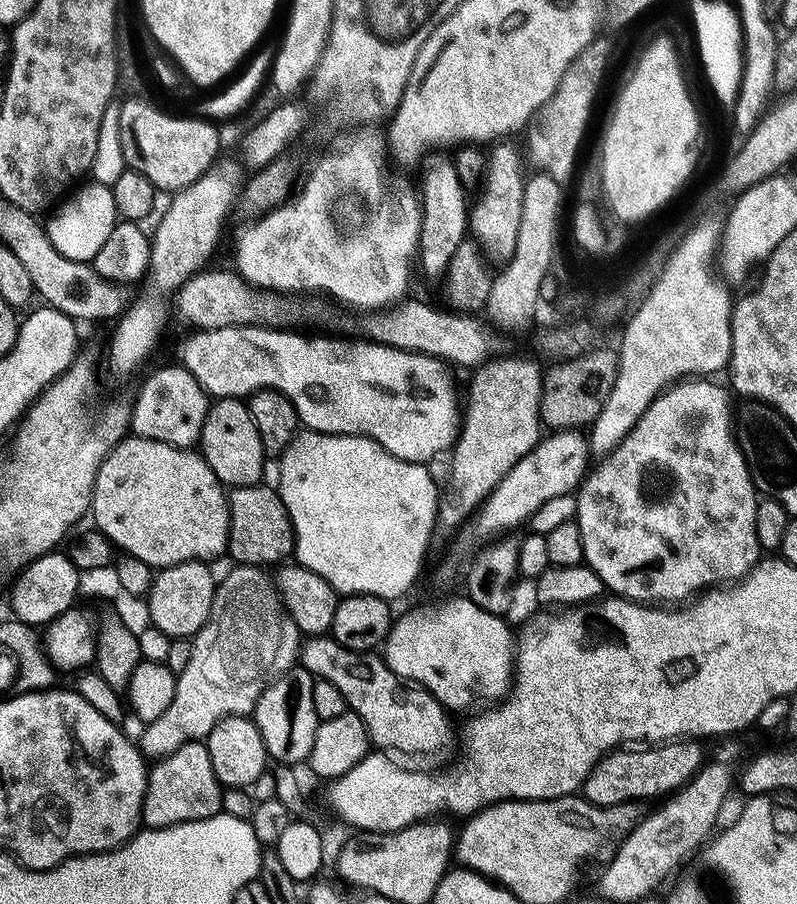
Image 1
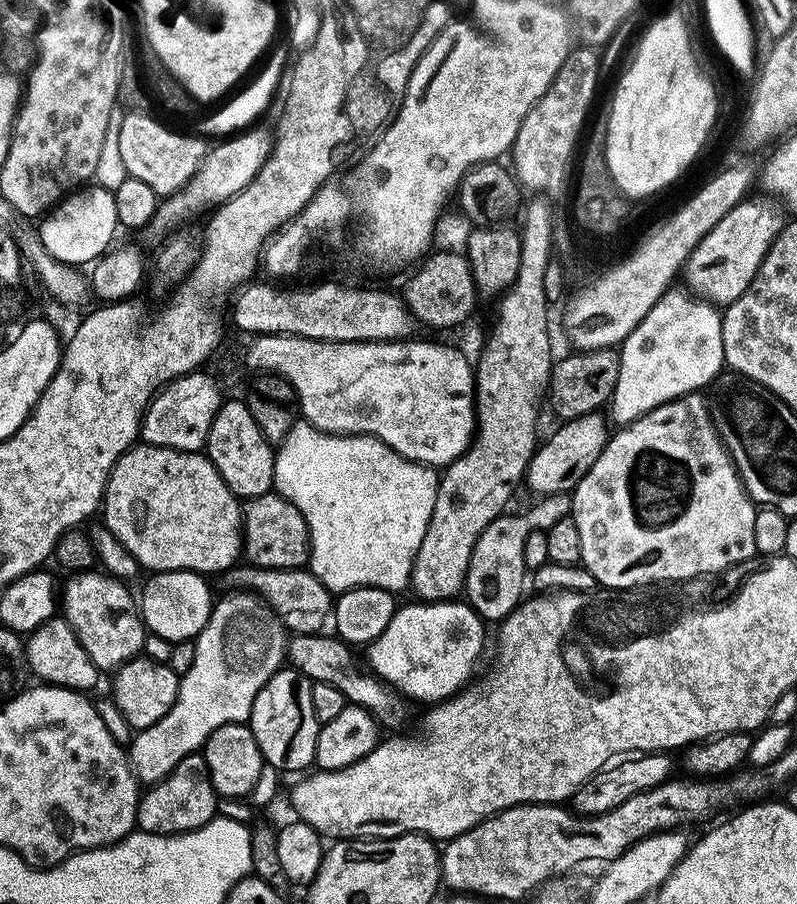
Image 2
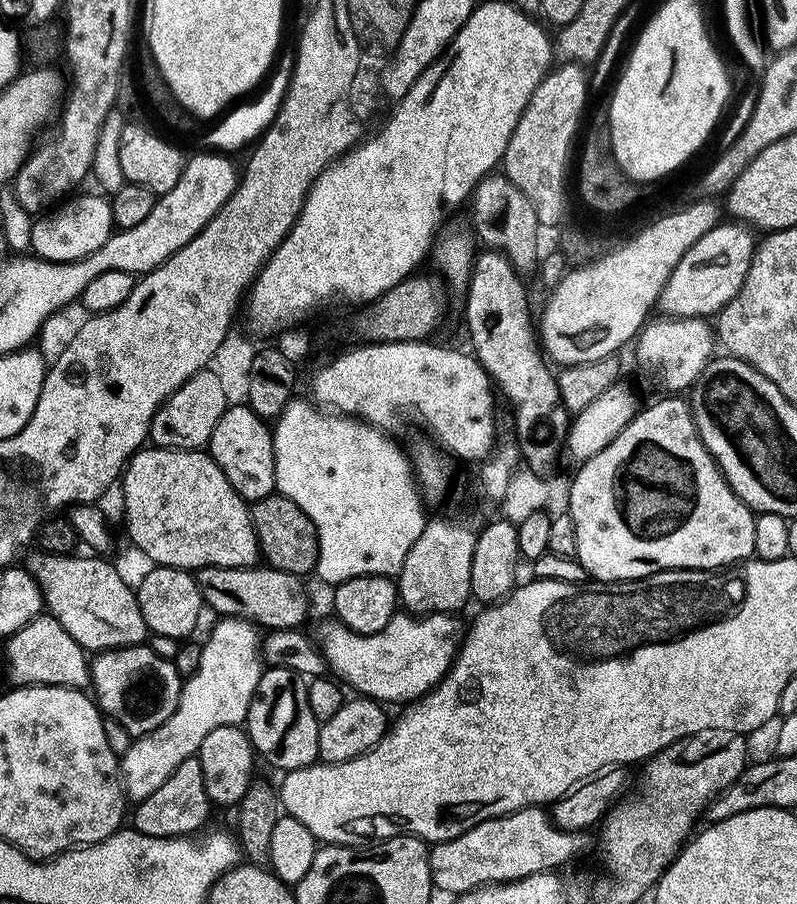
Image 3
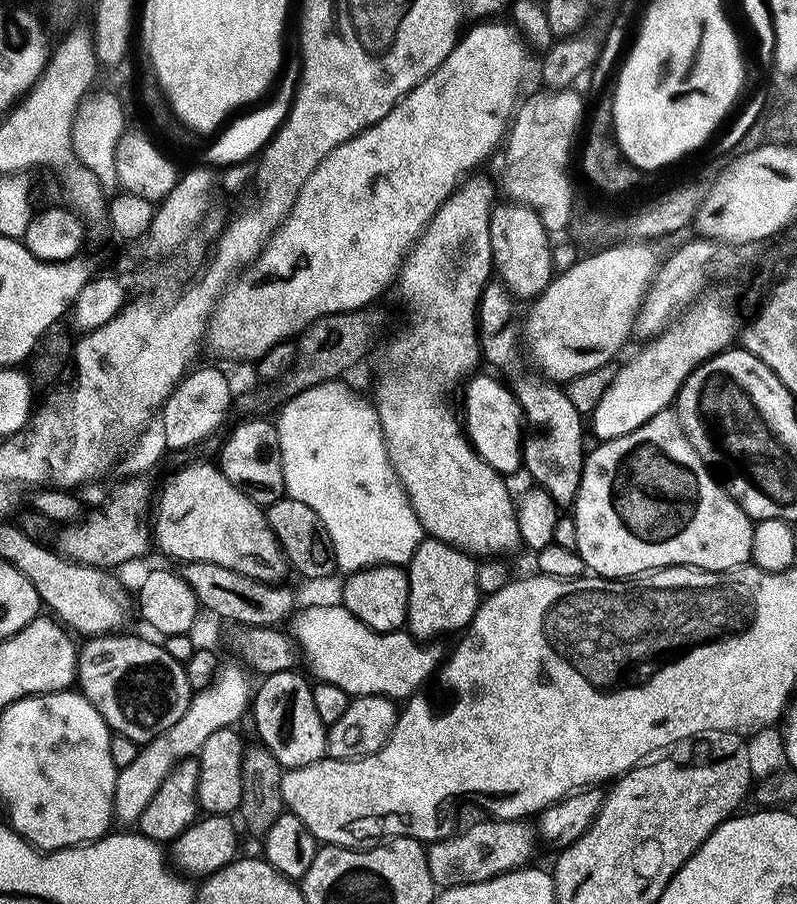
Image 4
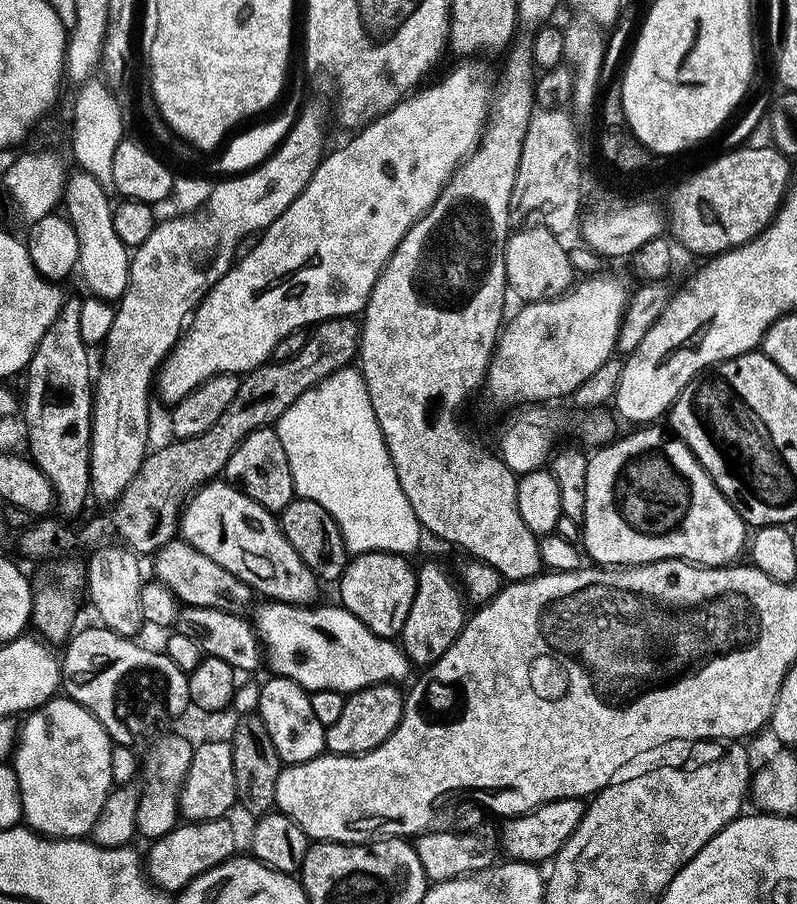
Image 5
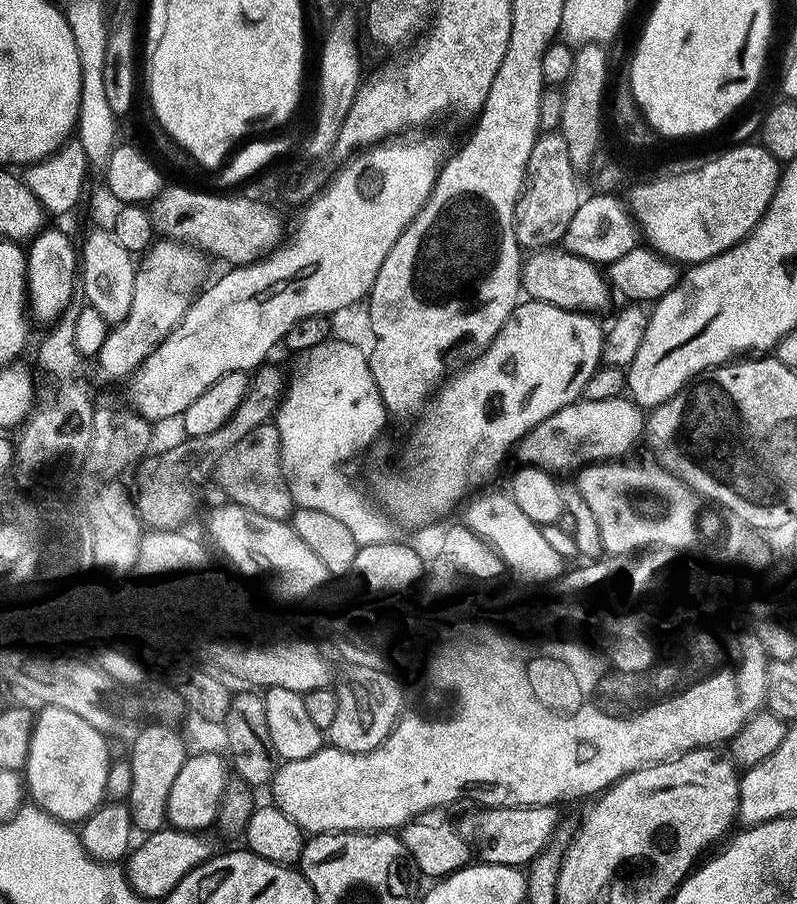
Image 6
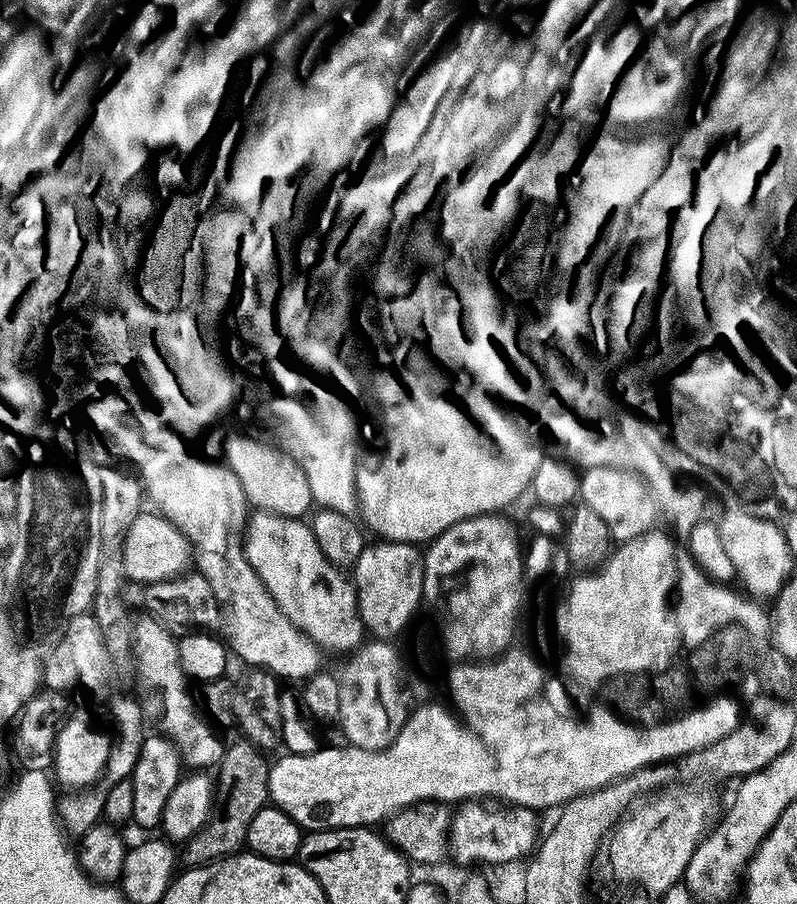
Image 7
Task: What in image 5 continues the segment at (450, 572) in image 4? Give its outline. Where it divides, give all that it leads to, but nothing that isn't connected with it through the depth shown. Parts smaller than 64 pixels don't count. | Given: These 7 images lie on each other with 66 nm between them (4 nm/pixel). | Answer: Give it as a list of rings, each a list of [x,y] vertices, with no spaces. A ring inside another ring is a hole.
[[[436,562],[419,565],[416,573],[417,590],[406,622],[398,635],[398,643],[411,665],[425,668],[432,665],[457,640],[464,628],[467,611],[464,612],[465,597],[451,576]]]

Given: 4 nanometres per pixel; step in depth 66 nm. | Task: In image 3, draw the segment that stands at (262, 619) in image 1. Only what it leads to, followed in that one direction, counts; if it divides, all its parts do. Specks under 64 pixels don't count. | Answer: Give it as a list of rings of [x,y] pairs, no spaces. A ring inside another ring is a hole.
[[[226,616],[215,622],[217,624],[213,626],[208,641],[203,641],[200,649],[198,670],[183,681],[174,714],[170,714],[170,718],[166,718],[166,722],[162,722],[153,732],[136,736],[129,750],[119,757],[120,783],[129,801],[139,802],[150,798],[150,794],[154,794],[154,790],[158,790],[158,786],[162,786],[162,782],[166,782],[166,778],[170,778],[170,774],[178,770],[182,762],[186,762],[186,758],[199,753],[202,738],[206,738],[210,730],[218,730],[218,726],[227,724],[240,726],[247,721],[250,702],[256,693],[262,671],[262,632],[252,621],[240,620],[236,616]]]

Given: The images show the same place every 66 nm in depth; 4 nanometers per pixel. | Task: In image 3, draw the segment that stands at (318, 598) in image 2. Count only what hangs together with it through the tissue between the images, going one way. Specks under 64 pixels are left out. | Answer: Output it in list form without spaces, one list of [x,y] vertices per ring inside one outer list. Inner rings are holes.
[[[253,566],[250,568],[201,568],[195,573],[196,585],[200,588],[200,595],[210,609],[213,608],[217,617],[236,616],[240,620],[250,620],[264,630],[278,628],[301,627],[300,623],[308,616],[308,592],[304,589],[305,581],[299,576],[283,572],[277,568],[267,566]]]

